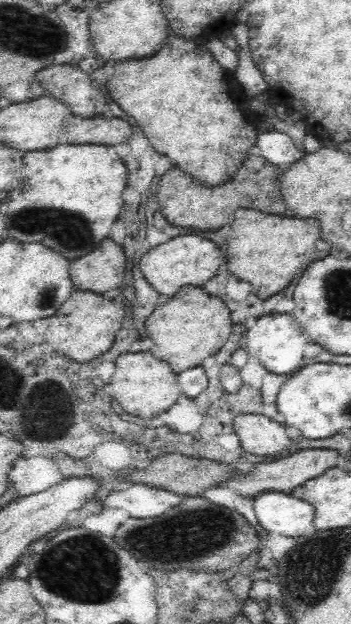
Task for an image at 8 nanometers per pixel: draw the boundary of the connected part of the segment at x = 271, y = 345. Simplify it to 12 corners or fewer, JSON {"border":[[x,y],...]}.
{"border":[[291,313],[249,323],[246,351],[268,373],[301,369],[309,340]]}

